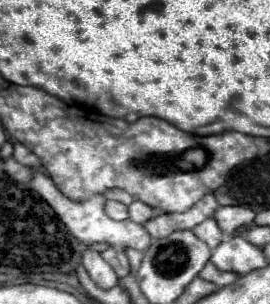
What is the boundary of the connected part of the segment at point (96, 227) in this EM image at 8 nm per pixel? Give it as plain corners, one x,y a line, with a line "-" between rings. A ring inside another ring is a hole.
34,171
34,175
32,175
32,179
30,179
28,185
54,209
54,213
64,221
64,225
68,227
68,231
78,241
82,241
86,245
108,243
110,247
114,247
118,251
124,251
126,247
132,247
132,249
138,249
138,251
146,251
150,247
150,235
148,235
148,231
144,231
142,225
138,225
138,223
134,223
130,219
126,219
126,221
114,221
114,219
110,219
104,213
104,201
106,201
104,195
94,195
88,201
80,201
80,203
70,201
70,199
66,199
56,189
56,185
52,183
52,179
46,173
42,173
42,171

